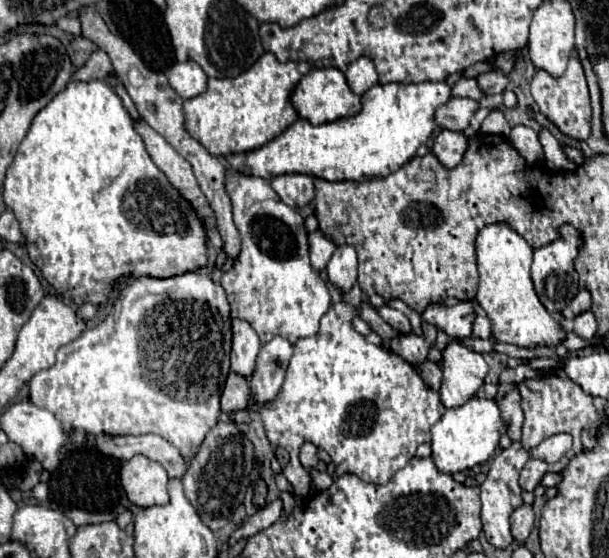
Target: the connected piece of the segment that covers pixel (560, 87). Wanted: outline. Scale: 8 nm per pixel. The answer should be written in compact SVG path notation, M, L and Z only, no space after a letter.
M573 53L567 65L567 71L561 77L551 77L545 71L537 71L531 81L531 95L537 101L541 113L553 121L565 135L585 141L591 135L591 101L589 101L589 89L585 81L583 67L579 63L579 57Z

